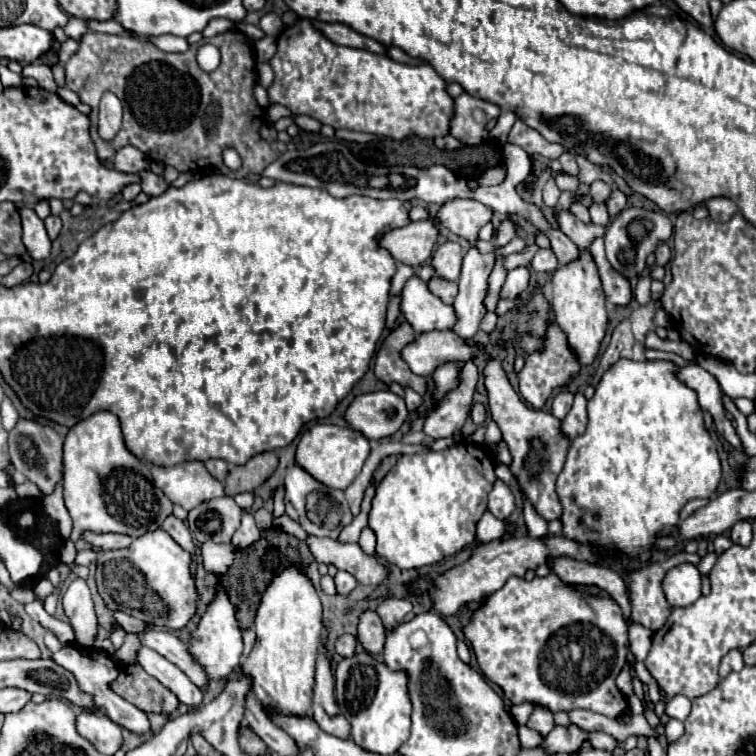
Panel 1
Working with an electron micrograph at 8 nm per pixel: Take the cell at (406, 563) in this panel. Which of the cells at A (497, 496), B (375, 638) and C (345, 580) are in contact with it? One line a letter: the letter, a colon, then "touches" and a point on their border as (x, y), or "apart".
A: touches (488, 494)
B: apart
C: apart

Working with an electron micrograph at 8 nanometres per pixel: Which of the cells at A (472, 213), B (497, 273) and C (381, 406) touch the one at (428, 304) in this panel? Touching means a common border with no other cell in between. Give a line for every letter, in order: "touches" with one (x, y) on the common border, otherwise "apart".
A: apart
B: apart
C: apart

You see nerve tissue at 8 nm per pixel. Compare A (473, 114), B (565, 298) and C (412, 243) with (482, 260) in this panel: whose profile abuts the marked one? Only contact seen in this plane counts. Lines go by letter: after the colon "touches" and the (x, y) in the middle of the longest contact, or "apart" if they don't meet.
A: apart
B: apart
C: apart

